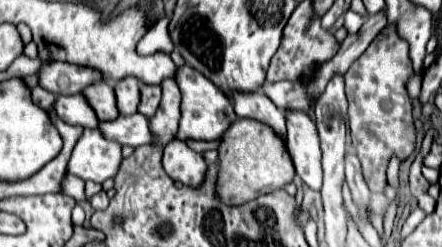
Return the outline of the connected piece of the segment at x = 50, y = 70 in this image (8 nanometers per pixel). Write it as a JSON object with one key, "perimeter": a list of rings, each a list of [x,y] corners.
{"perimeter":[[[64,61],[44,63],[38,69],[40,87],[54,95],[76,95],[94,81],[100,81],[98,71],[72,65],[72,63],[64,63]]]}

